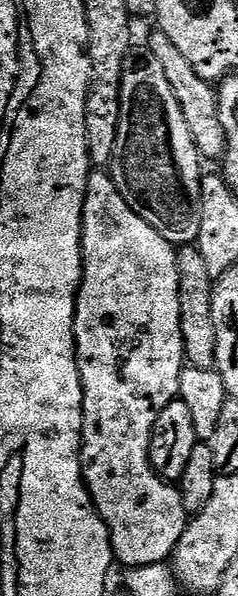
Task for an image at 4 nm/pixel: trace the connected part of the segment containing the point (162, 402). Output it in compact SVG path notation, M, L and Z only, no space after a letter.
M105 170L90 171L89 181L87 182L87 190L85 191L85 205L83 206L83 218L81 219L81 287L77 290L77 313L75 314L75 322L73 323L73 337L77 343L77 365L79 366L79 374L81 375L81 385L83 386L83 430L81 431L81 476L85 479L85 485L89 487L89 497L93 499L93 504L97 508L97 513L103 518L103 522L109 527L109 537L113 543L113 555L118 565L125 564L126 569L142 568L143 566L151 566L152 564L166 563L172 557L173 551L177 549L177 543L183 533L187 523L187 513L183 506L183 498L180 491L170 481L167 481L158 476L157 471L153 469L153 463L149 460L149 443L153 437L153 427L159 418L159 414L163 414L163 410L167 410L167 406L171 401L178 399L179 396L179 378L181 377L181 369L186 363L185 351L183 350L183 334L181 333L181 323L179 322L179 270L177 269L177 248L167 242L167 238L163 238L163 234L159 234L159 230L155 230L151 226L147 226L147 222L143 222L143 218L139 218L139 214L135 214L135 210L131 210L131 206L127 206L127 202L123 198L123 194L119 194L119 190L115 186L112 175Z

